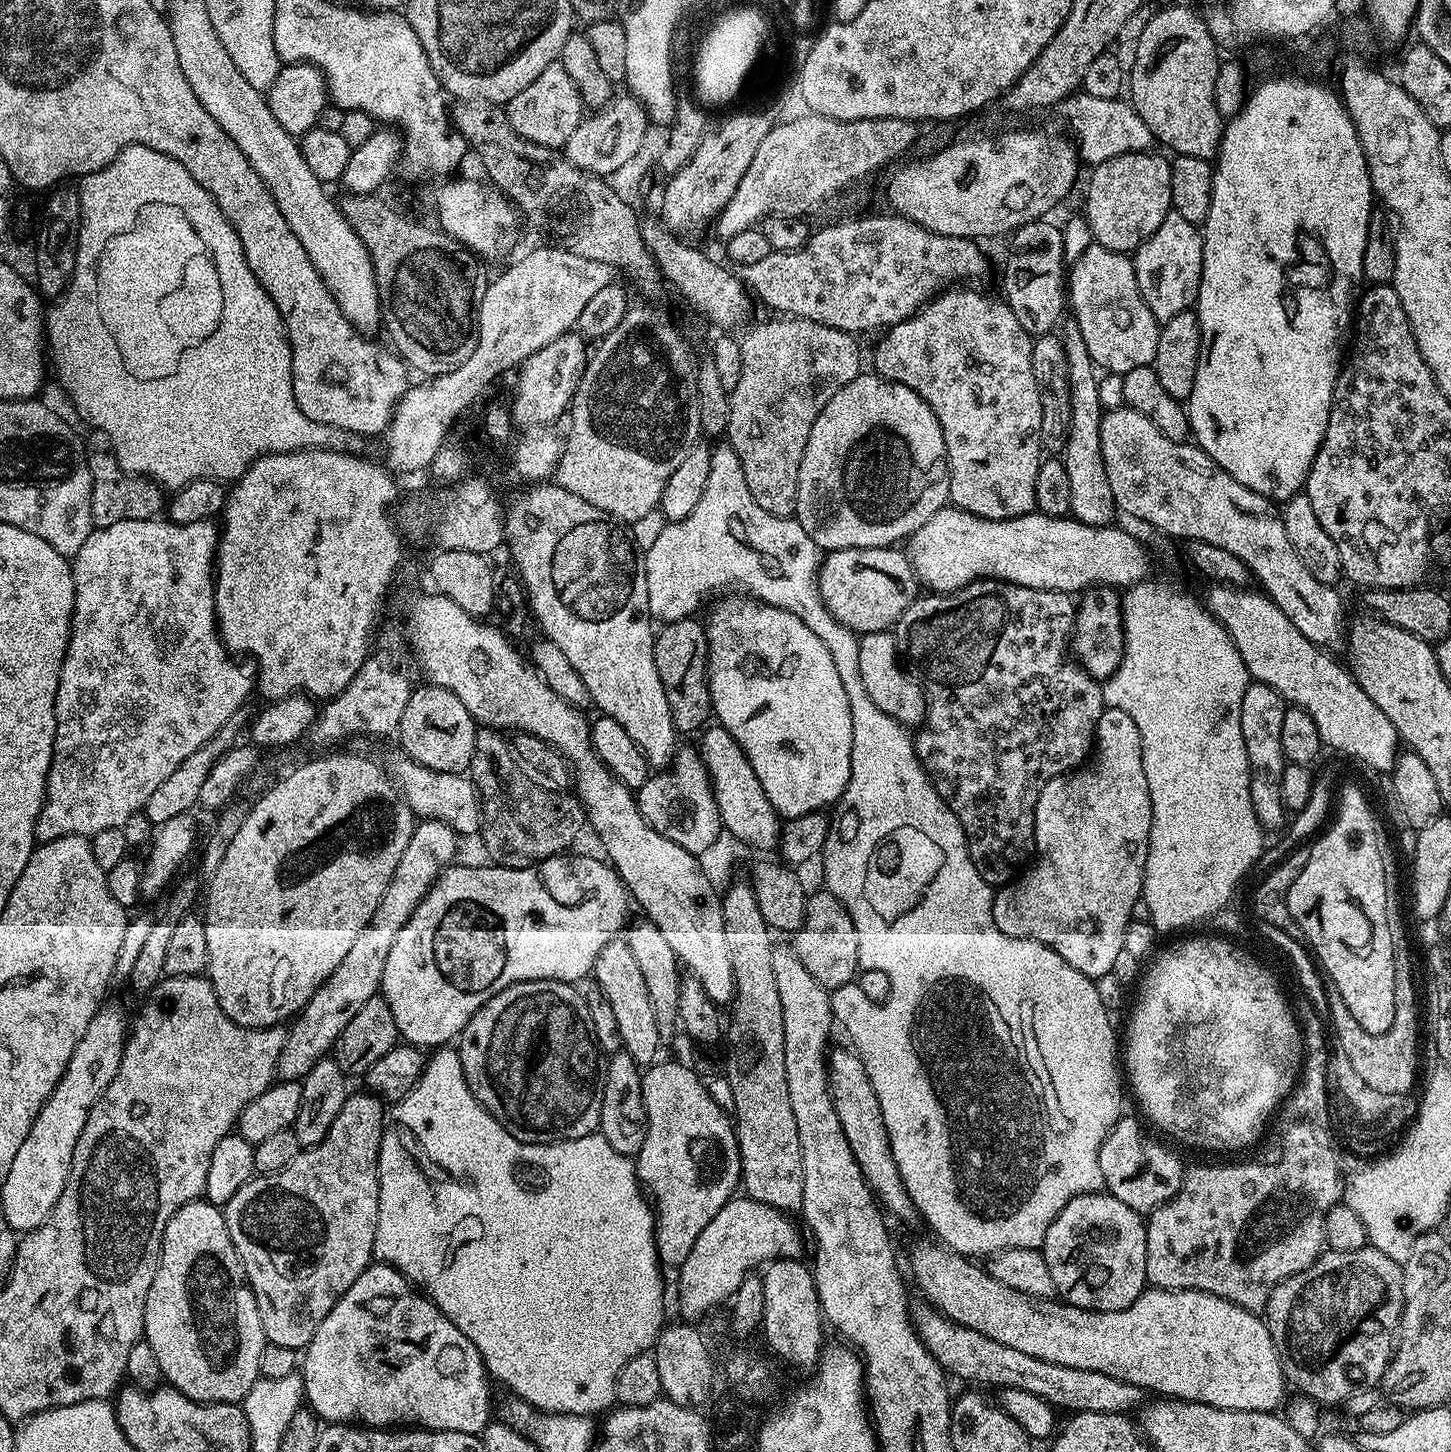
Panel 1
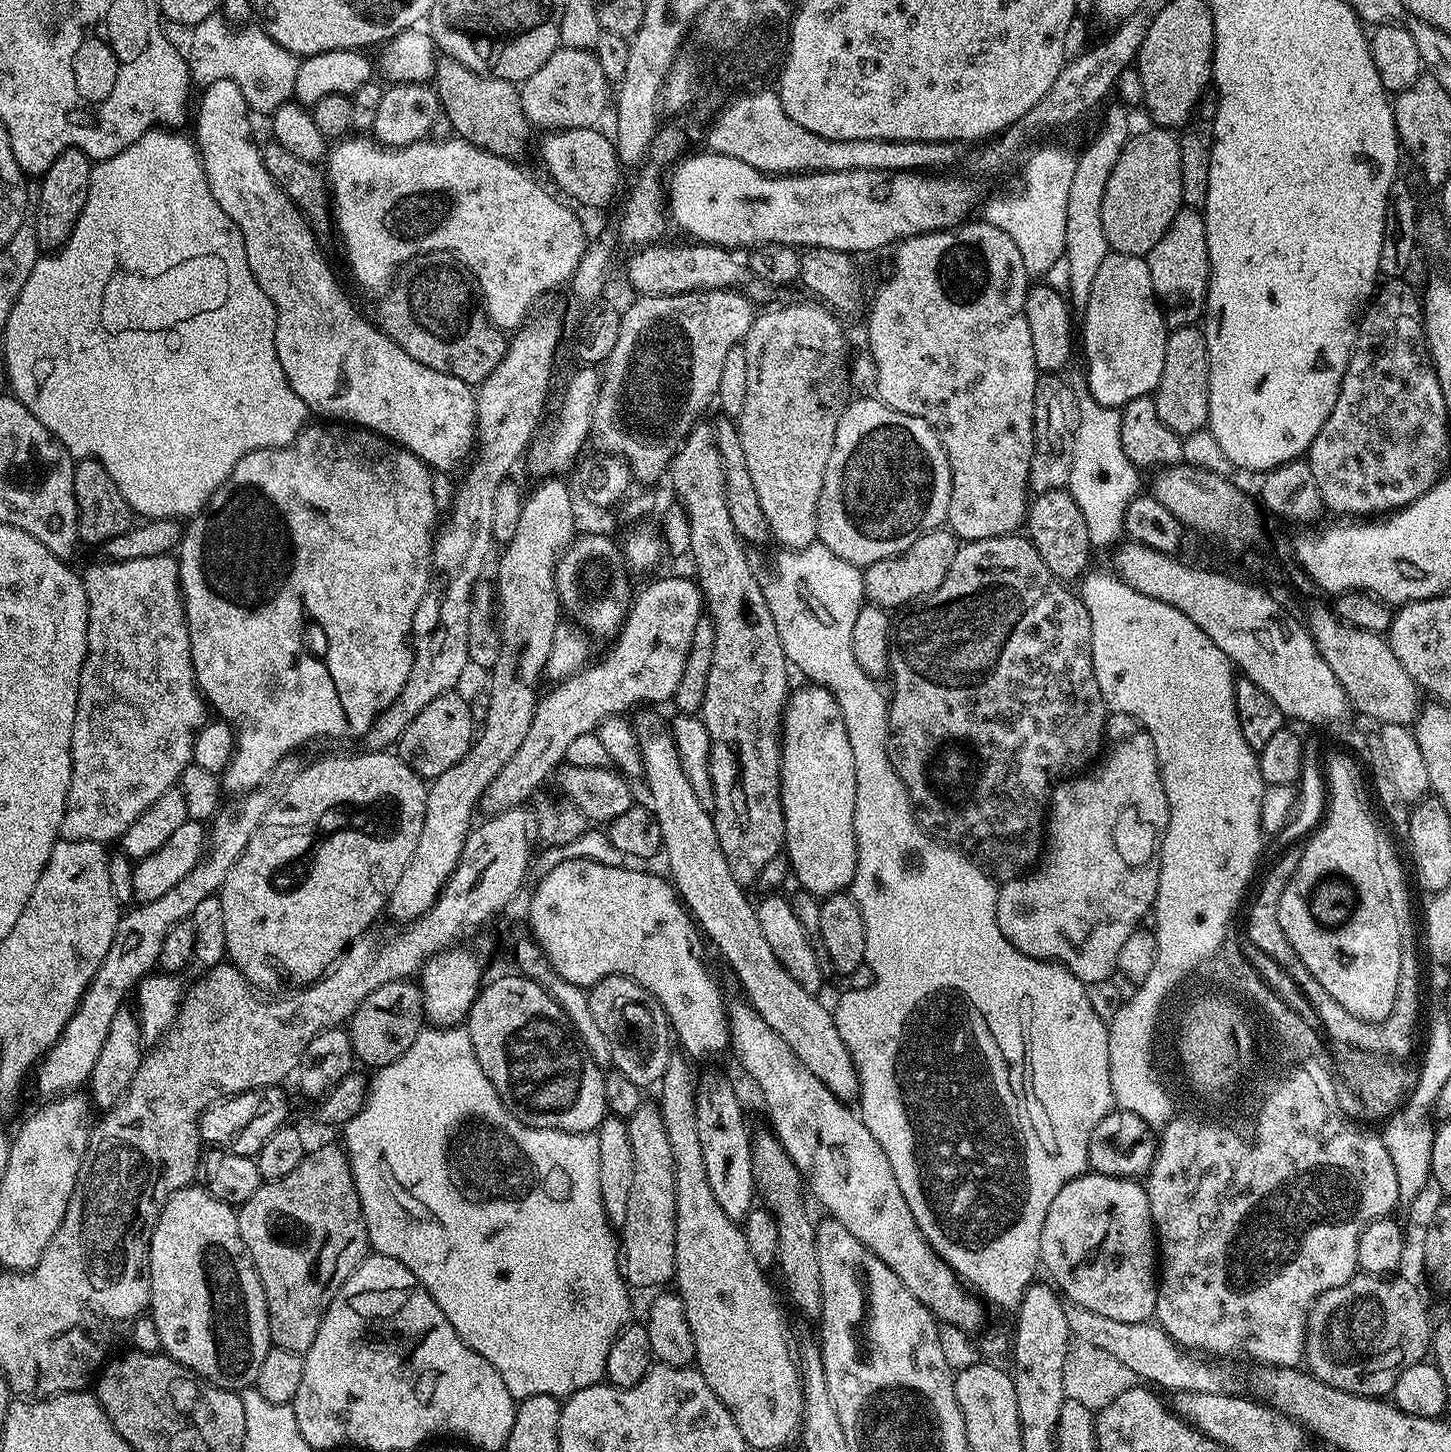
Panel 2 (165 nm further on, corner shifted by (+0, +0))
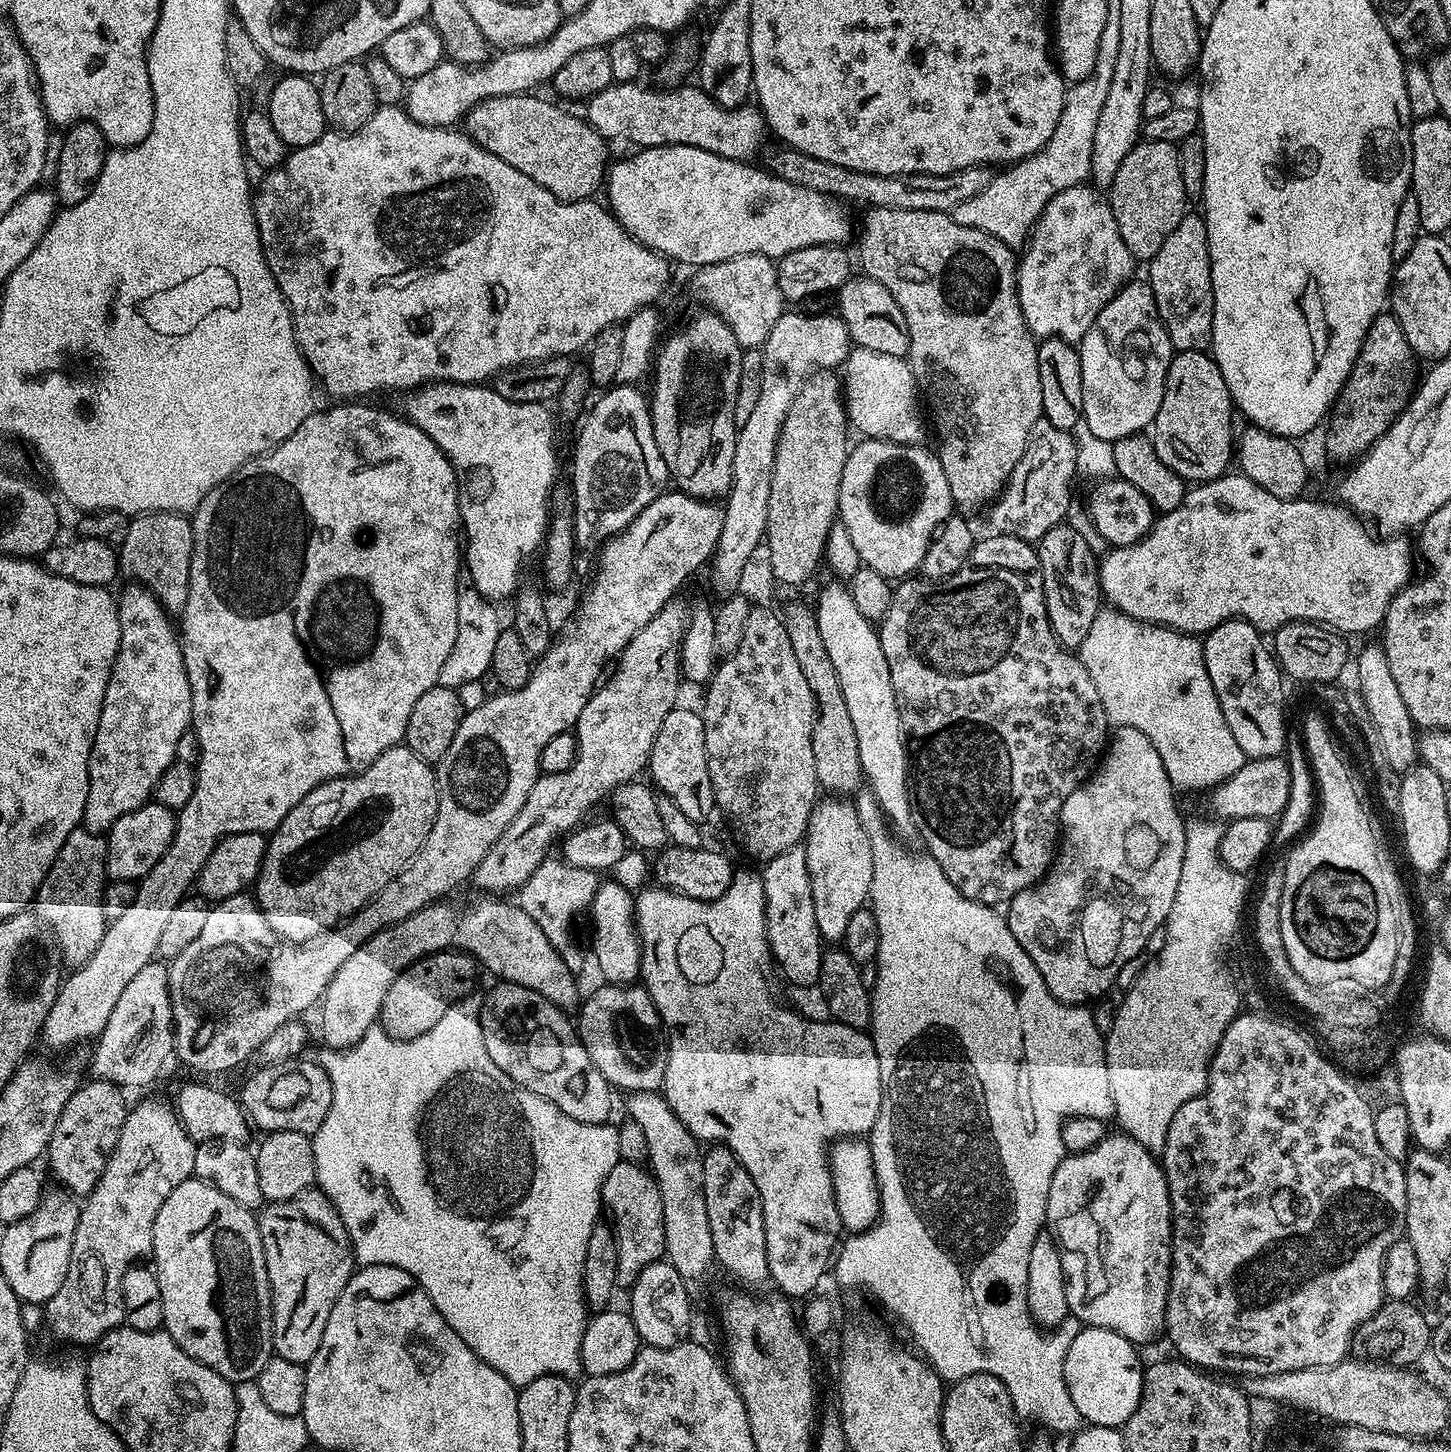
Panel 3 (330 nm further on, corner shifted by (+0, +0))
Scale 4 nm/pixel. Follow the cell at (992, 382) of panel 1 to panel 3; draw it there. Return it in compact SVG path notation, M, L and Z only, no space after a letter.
M868 208L864 216L864 229L860 232L860 264L863 275L872 280L882 282L890 294L894 294L894 302L902 312L904 328L908 332L908 352L906 361L916 379L916 386L923 403L928 403L926 412L932 415L932 424L936 427L936 445L934 451L940 459L942 474L946 474L946 482L950 486L953 505L965 513L975 508L983 509L989 502L995 501L1008 483L1014 466L1018 466L1018 458L1026 450L1026 442L1030 438L1030 430L1034 422L1042 419L1042 378L1038 378L1038 340L1026 326L1024 315L1020 309L1020 299L1016 293L1016 269L1018 256L1007 244L1004 244L990 233L970 226L959 225L951 214L931 212L930 210L890 210L889 208Z

